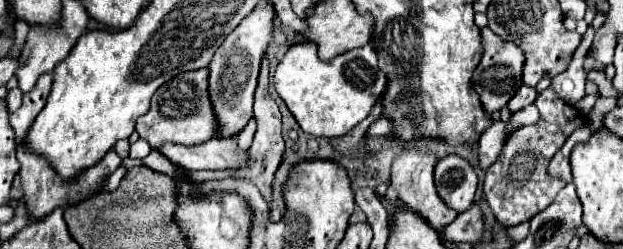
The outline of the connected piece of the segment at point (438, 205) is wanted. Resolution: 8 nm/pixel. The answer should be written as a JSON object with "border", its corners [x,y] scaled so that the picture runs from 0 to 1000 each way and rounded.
{"border":[[[674,594],[645,602],[629,651],[626,747],[639,771],[639,803],[645,803],[658,843],[668,843],[668,859],[674,859],[677,876],[684,876],[697,924],[709,924],[735,867],[735,851],[729,851],[726,835],[716,835],[716,819],[709,819],[709,795],[700,771],[700,747],[697,747],[700,651],[703,643],[693,610],[677,610]]]}

